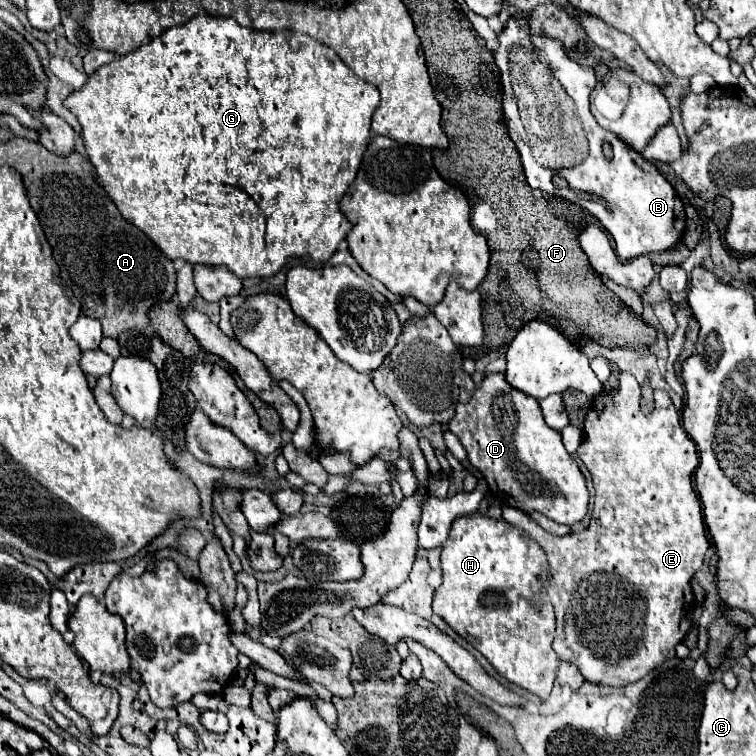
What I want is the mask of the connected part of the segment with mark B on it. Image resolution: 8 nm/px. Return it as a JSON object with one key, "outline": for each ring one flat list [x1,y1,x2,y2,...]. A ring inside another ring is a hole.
{"outline":[[589,102,581,104,581,128,583,128,583,132,587,136,589,150,601,150,603,142,609,142,611,148,613,148,613,158,611,160,607,160,601,154,589,154,587,156,587,162,601,162,601,166,603,164,607,166,607,172,603,172,603,178,605,178,603,190,601,190,601,182,595,186,599,190,589,188,589,192,601,196,605,200,605,204,601,206,601,212,597,212,595,202,585,204,585,202,577,200,575,196,569,196,567,194,569,190,559,190,559,196,567,198,569,202,579,204,585,210,589,210,605,226,605,230,617,242,615,250,617,250,617,254,619,254,619,258,623,262,627,262,627,260,631,260,635,256,643,256,643,254,649,254,649,252,661,252,661,250,669,250,671,246,675,246,681,240,683,230,685,230,685,204,681,202,681,198,677,196,673,186,639,152,631,150,615,134,603,130,595,122,595,118,593,118,593,114,589,110]]}

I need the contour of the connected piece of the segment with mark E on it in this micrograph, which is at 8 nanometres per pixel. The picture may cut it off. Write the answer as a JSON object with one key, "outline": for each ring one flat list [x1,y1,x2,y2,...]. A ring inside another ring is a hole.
{"outline":[[621,372,615,392,595,396,585,418,585,440,577,454,595,486,593,516,583,532,569,536,547,534,529,514,507,506,503,506,503,518,529,532,541,544,551,564,553,576,547,596,557,616,553,640,557,656,575,664,589,682,627,686,641,680,665,660,675,658,675,646,691,630,695,600,689,580,703,566,711,546,703,524,701,502,691,484,691,474,697,468,697,448,683,430,669,394,655,390,655,408,643,414,639,406,639,382,629,372]]}

